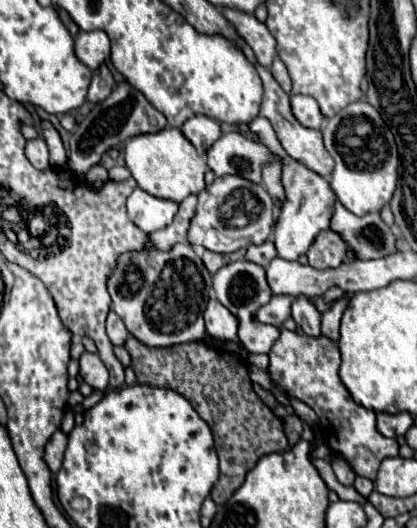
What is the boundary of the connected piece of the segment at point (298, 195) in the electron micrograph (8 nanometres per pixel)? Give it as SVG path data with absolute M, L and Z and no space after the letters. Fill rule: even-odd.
M257 116L253 122L249 122L249 130L265 144L269 146L269 150L273 150L281 162L283 162L283 176L281 176L281 182L283 182L283 188L285 188L285 202L283 202L283 208L277 216L277 222L273 226L273 234L275 234L275 246L277 246L277 252L279 252L279 258L285 258L285 260L297 260L301 254L305 254L309 250L309 246L313 244L315 236L329 228L329 222L331 222L331 216L333 216L333 208L335 208L335 202L337 202L337 196L333 194L329 182L315 174L313 170L309 170L305 164L293 160L281 146L281 142L277 140L275 136L275 130L271 128L269 120L267 118L261 118Z

